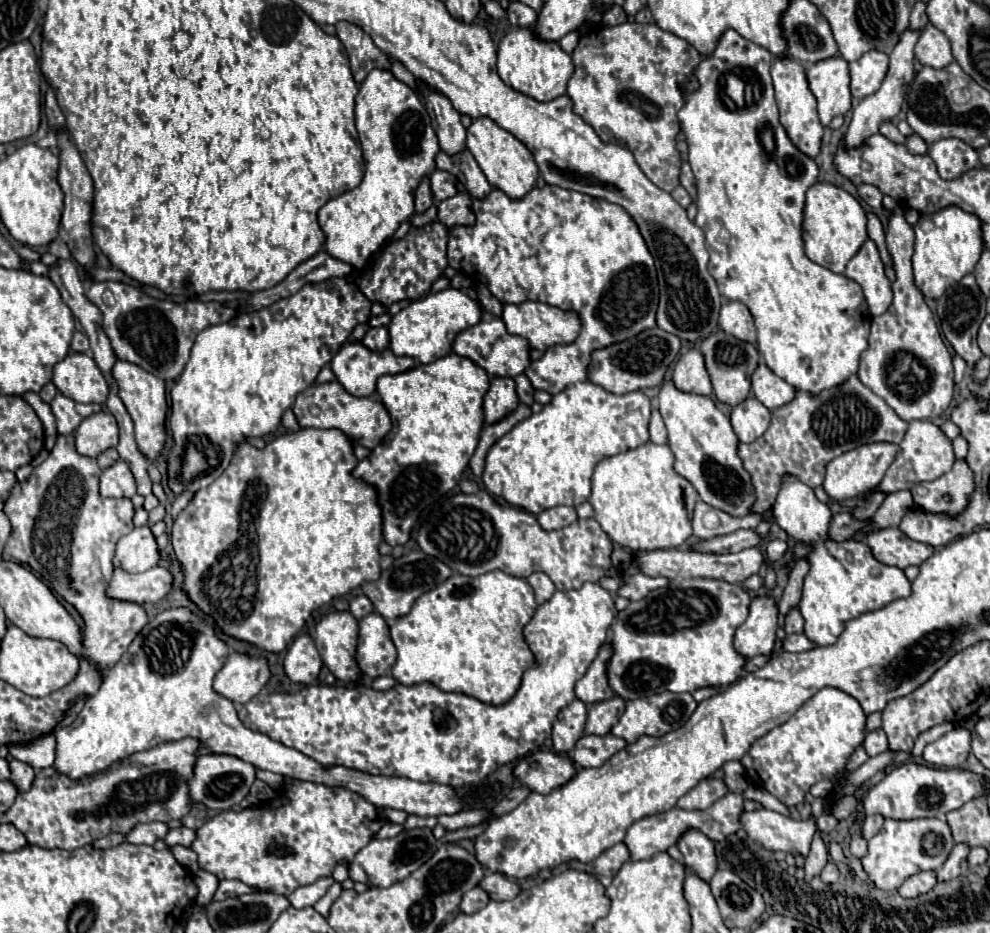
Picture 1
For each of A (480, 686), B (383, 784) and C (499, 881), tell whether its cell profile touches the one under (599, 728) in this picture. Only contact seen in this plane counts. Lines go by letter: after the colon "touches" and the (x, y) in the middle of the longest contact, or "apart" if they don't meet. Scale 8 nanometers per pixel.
A: apart
B: apart
C: apart

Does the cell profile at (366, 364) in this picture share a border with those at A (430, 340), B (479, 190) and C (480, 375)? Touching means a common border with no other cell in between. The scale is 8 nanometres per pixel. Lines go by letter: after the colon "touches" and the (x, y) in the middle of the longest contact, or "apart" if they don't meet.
A: touches (402, 355)
B: apart
C: touches (393, 374)

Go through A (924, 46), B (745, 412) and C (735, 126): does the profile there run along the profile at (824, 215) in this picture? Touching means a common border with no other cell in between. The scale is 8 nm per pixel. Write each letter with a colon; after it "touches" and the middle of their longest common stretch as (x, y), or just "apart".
A: apart
B: apart
C: touches (803, 238)

